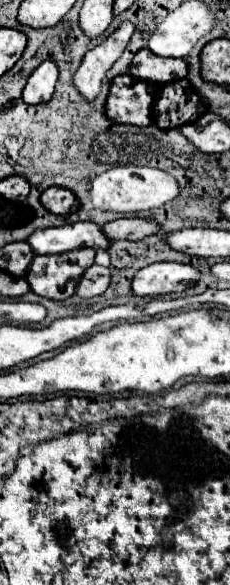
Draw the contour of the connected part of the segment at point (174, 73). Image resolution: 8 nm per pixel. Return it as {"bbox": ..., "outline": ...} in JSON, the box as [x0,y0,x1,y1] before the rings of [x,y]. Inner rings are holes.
{"bbox":[129,48,189,84],"outline":[[[143,48],[141,52],[135,54],[129,74],[145,82],[169,84],[169,82],[185,78],[187,70],[189,70],[189,64],[185,62],[185,58],[161,58],[153,54],[151,50]]]}

